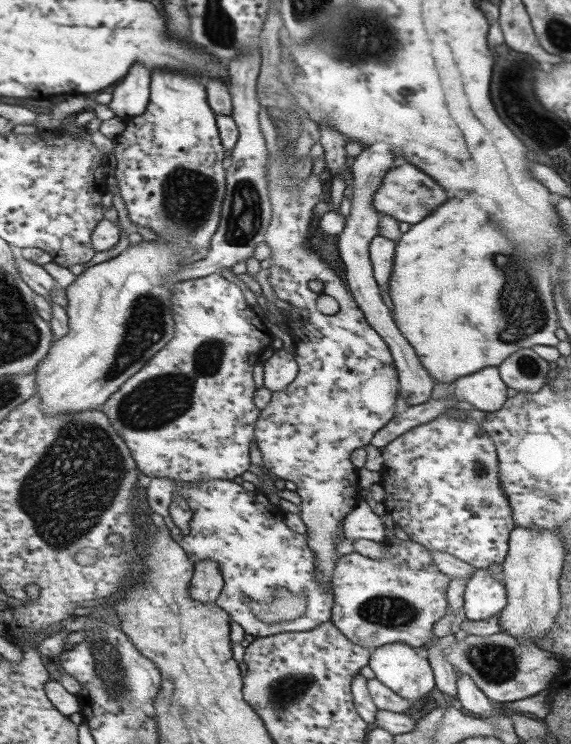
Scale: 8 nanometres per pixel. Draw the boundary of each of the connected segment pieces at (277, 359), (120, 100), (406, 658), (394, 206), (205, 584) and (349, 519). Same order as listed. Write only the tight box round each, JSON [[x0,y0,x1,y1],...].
[[263,343,300,392],[109,64,152,118],[370,642,436,704],[373,164,450,225],[190,558,225,603],[339,500,386,556]]

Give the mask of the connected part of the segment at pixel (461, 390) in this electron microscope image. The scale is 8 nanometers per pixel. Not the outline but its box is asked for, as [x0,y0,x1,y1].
[450,367,508,413]

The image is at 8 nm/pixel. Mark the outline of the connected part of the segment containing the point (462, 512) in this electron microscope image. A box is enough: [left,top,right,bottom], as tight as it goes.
[379,414,516,569]

